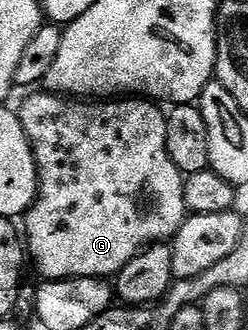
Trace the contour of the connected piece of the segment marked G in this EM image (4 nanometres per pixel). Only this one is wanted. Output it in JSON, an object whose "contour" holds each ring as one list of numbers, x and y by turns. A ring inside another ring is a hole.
{"contour":[[29,93,19,106,23,133,27,133,27,141,33,150,33,156,37,162,37,199,32,207,25,212,23,222,23,239,27,244,27,255,37,266,37,271,46,280,51,279,78,279,79,277,91,277,92,279,108,280,116,277,135,257,154,243,163,243,172,240,178,229,185,224,187,212,183,201,183,189,185,188,185,176,171,161,167,153,167,125,165,124,166,112,160,111,156,102,144,97,121,97,116,101,78,101,73,97,62,97,52,93]]}

